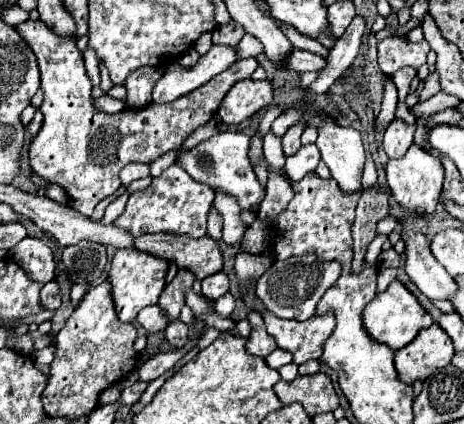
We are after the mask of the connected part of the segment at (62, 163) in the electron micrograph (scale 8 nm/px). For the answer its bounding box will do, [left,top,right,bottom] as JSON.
[17,21,257,213]

